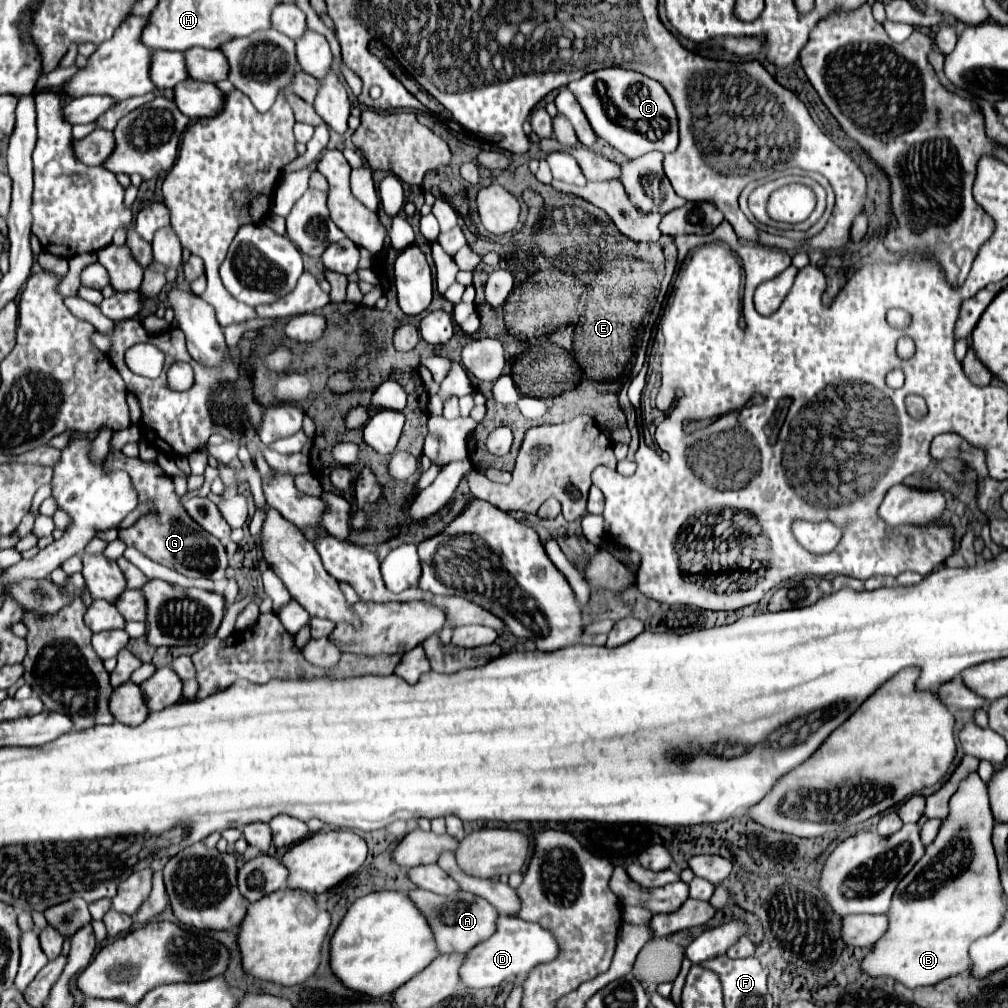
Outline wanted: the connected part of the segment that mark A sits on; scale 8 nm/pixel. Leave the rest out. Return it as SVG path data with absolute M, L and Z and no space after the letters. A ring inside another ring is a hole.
M412 888L406 894L416 904L416 908L424 912L424 918L428 920L428 926L432 928L432 934L436 936L438 954L464 954L468 952L468 948L484 942L496 930L498 912L496 908L492 908L492 904L488 904L480 896L474 896L470 892L438 896L428 890L420 890L420 888Z

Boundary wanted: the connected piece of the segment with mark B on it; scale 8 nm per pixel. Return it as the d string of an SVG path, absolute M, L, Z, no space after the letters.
M972 772L960 782L958 792L952 796L950 814L944 820L936 840L928 844L926 854L918 860L912 872L900 880L886 914L888 932L884 932L884 936L862 958L862 972L868 972L868 976L888 976L906 988L932 986L950 976L968 972L970 944L980 936L992 934L1006 916L1006 896L1000 886L996 856L990 840L992 826L994 816L990 812L986 784L980 780L978 772Z

